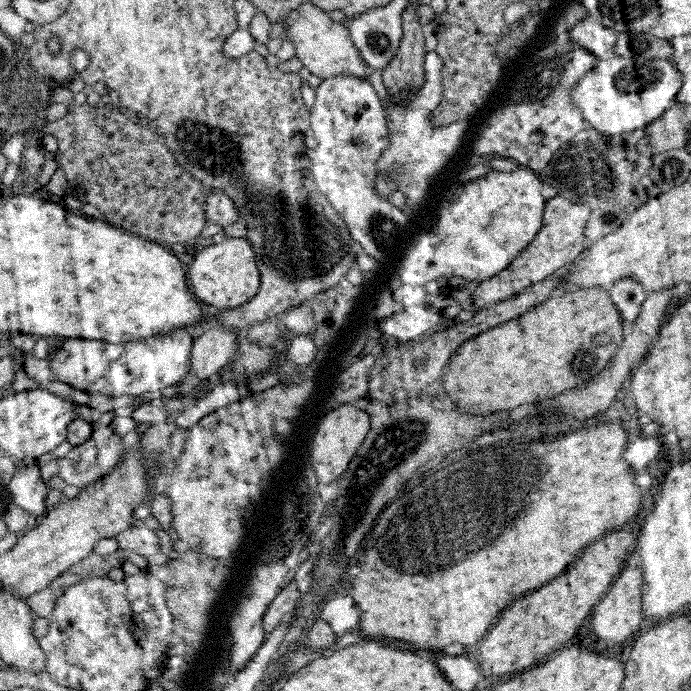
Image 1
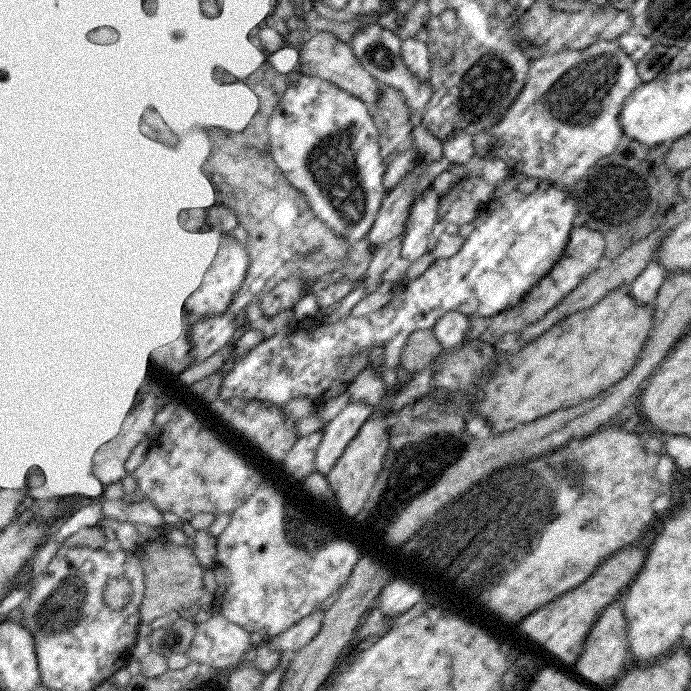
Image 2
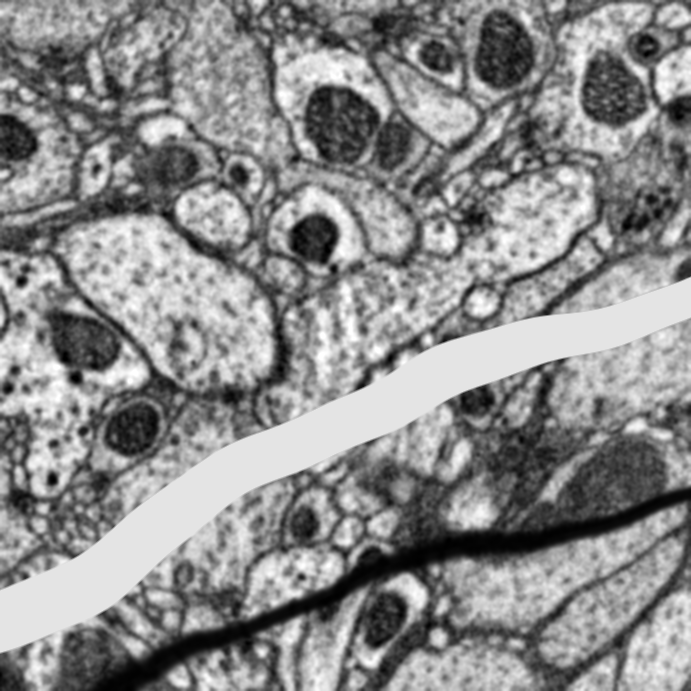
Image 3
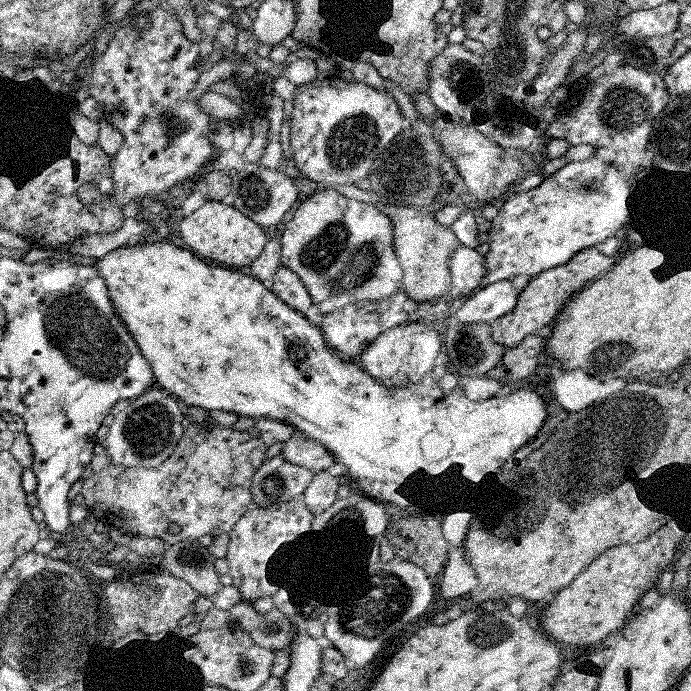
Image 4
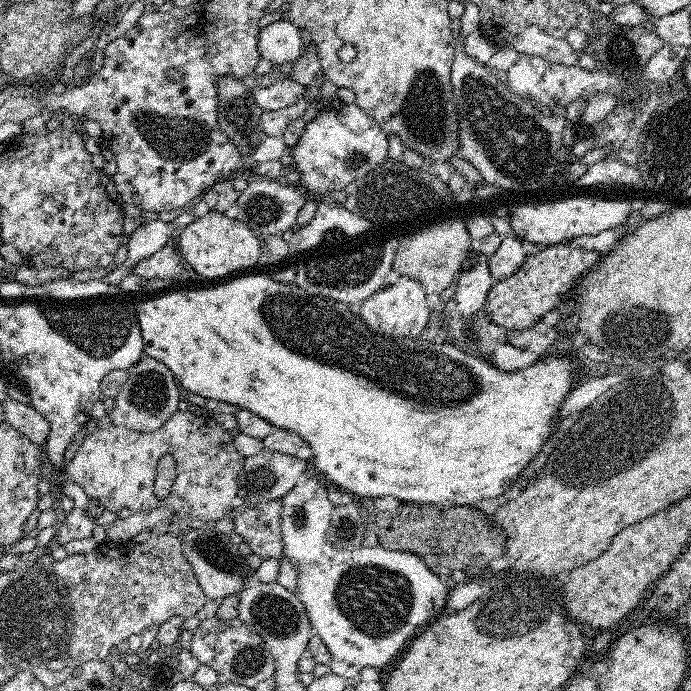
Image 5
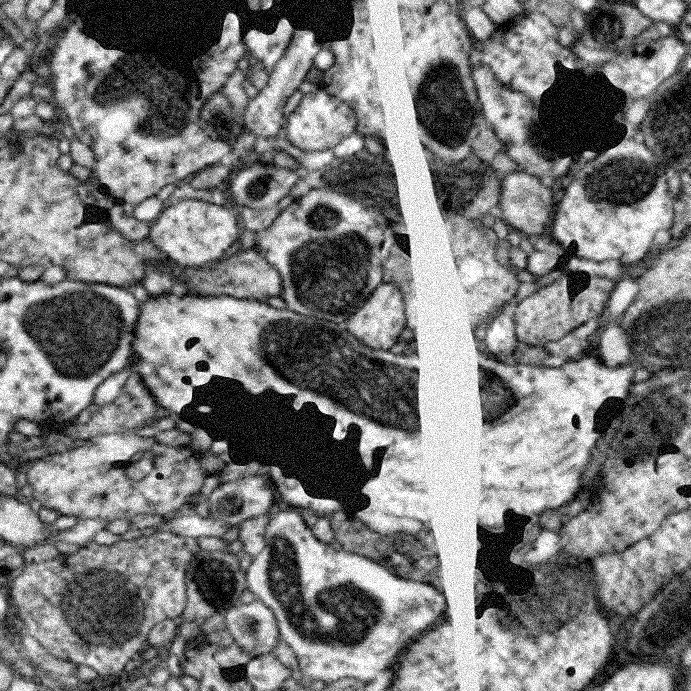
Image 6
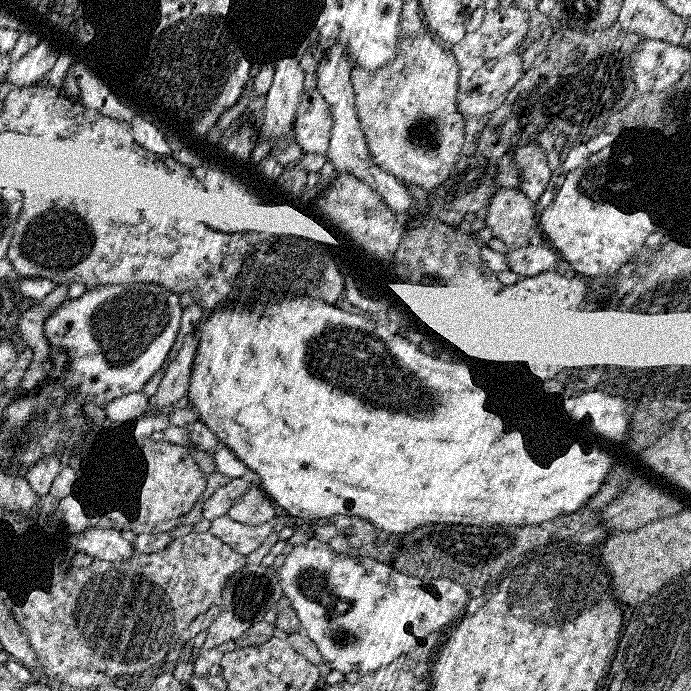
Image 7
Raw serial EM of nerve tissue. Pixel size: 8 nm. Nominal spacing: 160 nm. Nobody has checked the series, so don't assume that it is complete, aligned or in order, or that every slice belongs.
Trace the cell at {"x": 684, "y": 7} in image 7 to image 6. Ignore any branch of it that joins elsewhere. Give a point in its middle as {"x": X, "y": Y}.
{"x": 658, "y": 3}

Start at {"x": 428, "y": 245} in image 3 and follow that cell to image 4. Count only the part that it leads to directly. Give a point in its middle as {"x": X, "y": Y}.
{"x": 467, "y": 269}

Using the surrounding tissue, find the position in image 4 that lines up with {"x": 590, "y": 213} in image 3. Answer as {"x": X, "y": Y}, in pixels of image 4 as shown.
{"x": 593, "y": 219}

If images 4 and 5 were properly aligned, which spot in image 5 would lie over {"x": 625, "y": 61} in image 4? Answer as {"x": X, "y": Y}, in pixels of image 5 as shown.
{"x": 627, "y": 72}

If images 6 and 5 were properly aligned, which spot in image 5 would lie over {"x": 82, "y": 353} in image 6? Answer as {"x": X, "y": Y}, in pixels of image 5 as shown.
{"x": 107, "y": 329}

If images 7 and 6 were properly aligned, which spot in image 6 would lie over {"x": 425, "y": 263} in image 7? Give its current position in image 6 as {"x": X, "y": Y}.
{"x": 462, "y": 258}

